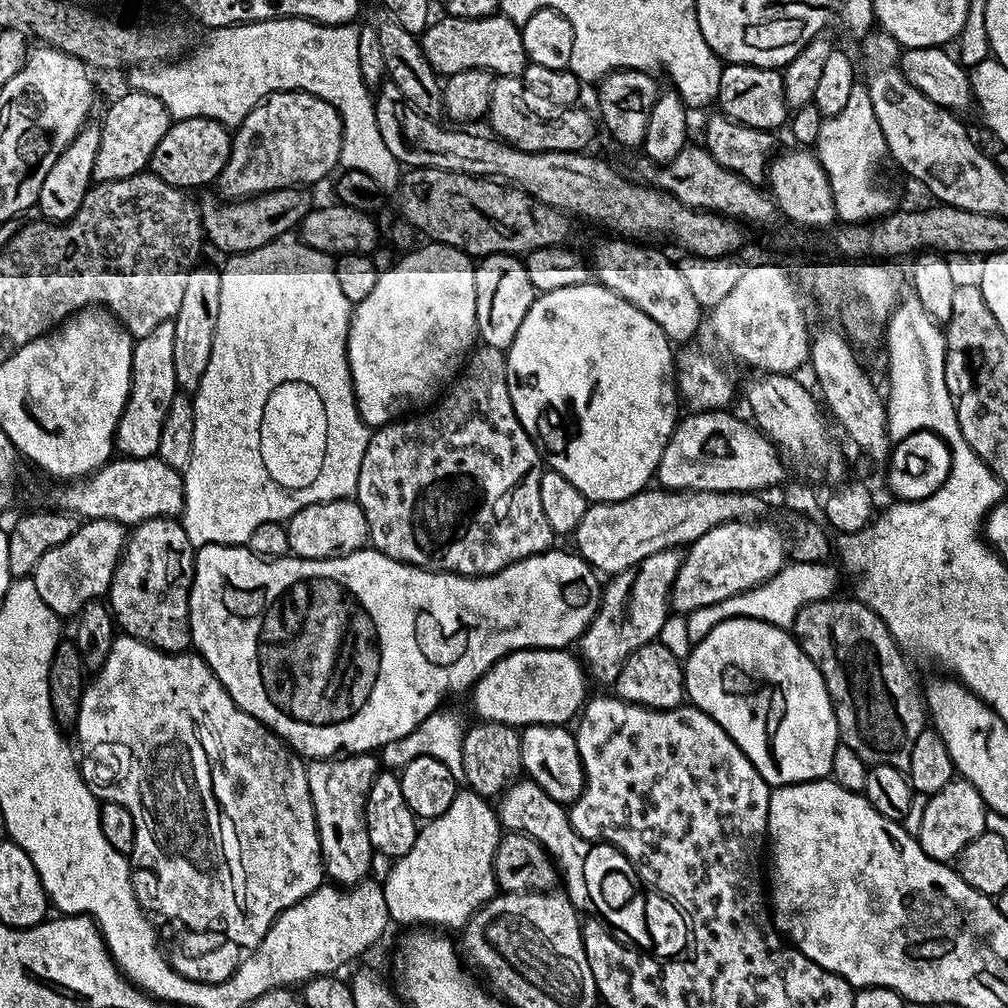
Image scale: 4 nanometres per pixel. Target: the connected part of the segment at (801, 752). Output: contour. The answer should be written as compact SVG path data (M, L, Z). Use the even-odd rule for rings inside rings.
M735 616L732 620L724 620L718 626L714 626L710 630L710 634L706 634L706 638L695 641L692 645L692 651L688 653L688 659L683 661L682 667L684 670L684 690L691 707L701 708L706 715L714 718L714 722L718 722L718 726L722 726L722 730L726 730L726 734L730 734L732 741L740 747L742 754L746 754L746 758L750 758L754 770L758 770L758 774L762 774L762 778L767 784L770 786L805 784L811 780L831 777L834 750L842 743L836 715L832 709L832 699L826 690L826 682L822 678L818 666L814 666L812 659L800 648L799 642L791 631L761 620L751 620L749 616Z

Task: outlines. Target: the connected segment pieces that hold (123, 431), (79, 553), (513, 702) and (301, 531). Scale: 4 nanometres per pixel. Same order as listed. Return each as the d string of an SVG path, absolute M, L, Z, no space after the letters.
M167 320L162 326L150 330L150 334L139 337L132 346L132 385L128 391L128 401L124 413L116 427L115 451L121 457L137 460L156 455L158 442L162 442L162 426L166 422L166 414L170 410L170 402L177 396L178 389L174 378L174 323Z
M84 520L77 532L70 534L66 542L46 550L38 566L32 571L31 580L38 595L57 618L75 617L91 600L107 597L111 582L124 554L126 528L117 520Z
M525 648L522 652L512 652L501 658L496 665L488 669L471 689L472 708L479 719L493 724L510 724L527 726L530 724L567 725L568 719L575 717L583 709L586 697L589 695L589 677L586 669L571 651L558 648Z
M352 498L327 500L298 508L287 520L286 527L290 534L290 553L301 560L329 560L359 552L369 543L366 514L362 514L362 506Z

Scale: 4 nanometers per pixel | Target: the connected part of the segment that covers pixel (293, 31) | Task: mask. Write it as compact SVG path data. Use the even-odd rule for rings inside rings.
M281 16L275 20L259 20L253 24L234 24L230 28L214 28L207 33L204 44L200 44L196 48L196 53L189 60L181 59L179 62L160 62L155 66L137 66L127 73L128 80L133 89L138 92L149 92L154 94L154 98L158 98L162 102L162 106L166 106L168 115L176 120L185 120L186 118L210 118L216 120L219 124L223 124L229 130L239 128L240 123L246 118L246 114L250 114L250 110L254 110L254 106L260 101L266 99L270 94L275 92L309 92L318 98L322 98L326 102L330 102L330 106L334 106L340 115L340 121L344 129L342 130L342 150L340 151L340 164L350 171L362 171L377 183L381 193L392 194L400 186L400 178L402 175L402 166L394 158L394 154L390 154L390 150L386 150L386 142L382 142L382 133L378 130L378 118L376 117L376 101L373 93L370 91L368 83L362 78L362 70L358 70L358 38L359 31L352 24L320 24L316 20L300 20L297 16Z

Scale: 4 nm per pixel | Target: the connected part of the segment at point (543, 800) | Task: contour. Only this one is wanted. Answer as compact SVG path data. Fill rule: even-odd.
M517 778L509 788L500 793L495 810L500 817L501 829L526 834L547 850L548 857L556 865L562 881L562 891L570 898L576 911L581 914L594 913L594 906L590 903L590 890L586 886L586 873L582 871L586 866L586 854L590 844L582 838L582 834L574 830L568 817L568 808L550 798L550 794L546 794L546 790L542 790L542 786L532 780Z

